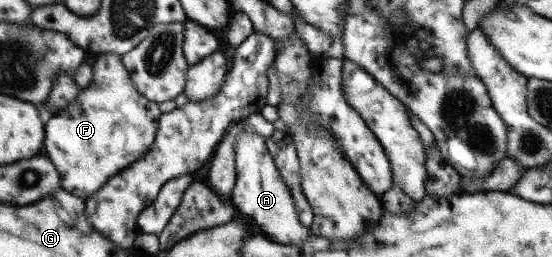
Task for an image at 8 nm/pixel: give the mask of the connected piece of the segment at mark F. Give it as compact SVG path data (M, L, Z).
M98 54L91 65L92 80L80 89L76 98L44 124L43 152L58 170L61 189L85 200L96 192L111 176L142 158L150 150L161 115L158 105L144 98L132 84L124 68L121 55Z

